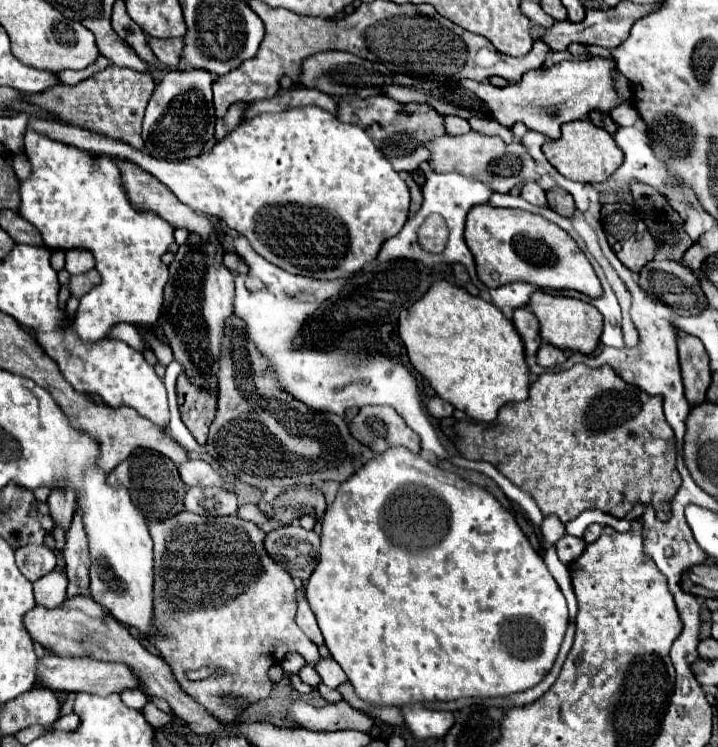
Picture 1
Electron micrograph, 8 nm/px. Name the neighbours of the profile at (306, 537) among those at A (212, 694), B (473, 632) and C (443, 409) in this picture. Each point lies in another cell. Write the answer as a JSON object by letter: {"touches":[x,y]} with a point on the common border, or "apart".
{"A":{"touches":[274,560]},"B":{"touches":[317,559]},"C":"apart"}

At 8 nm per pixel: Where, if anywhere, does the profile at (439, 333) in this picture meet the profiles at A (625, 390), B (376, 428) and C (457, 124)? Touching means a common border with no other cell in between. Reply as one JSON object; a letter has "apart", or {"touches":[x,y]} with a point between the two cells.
{"A":{"touches":[504,405]},"B":"apart","C":"apart"}

